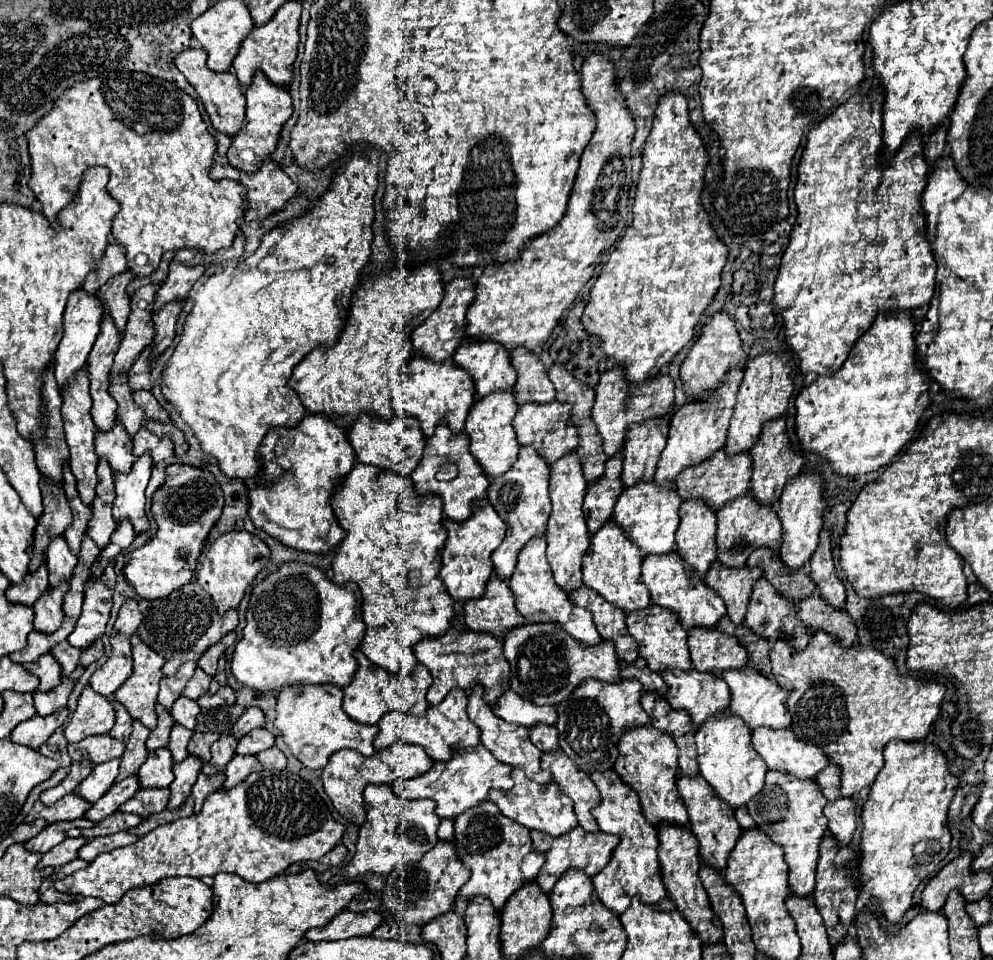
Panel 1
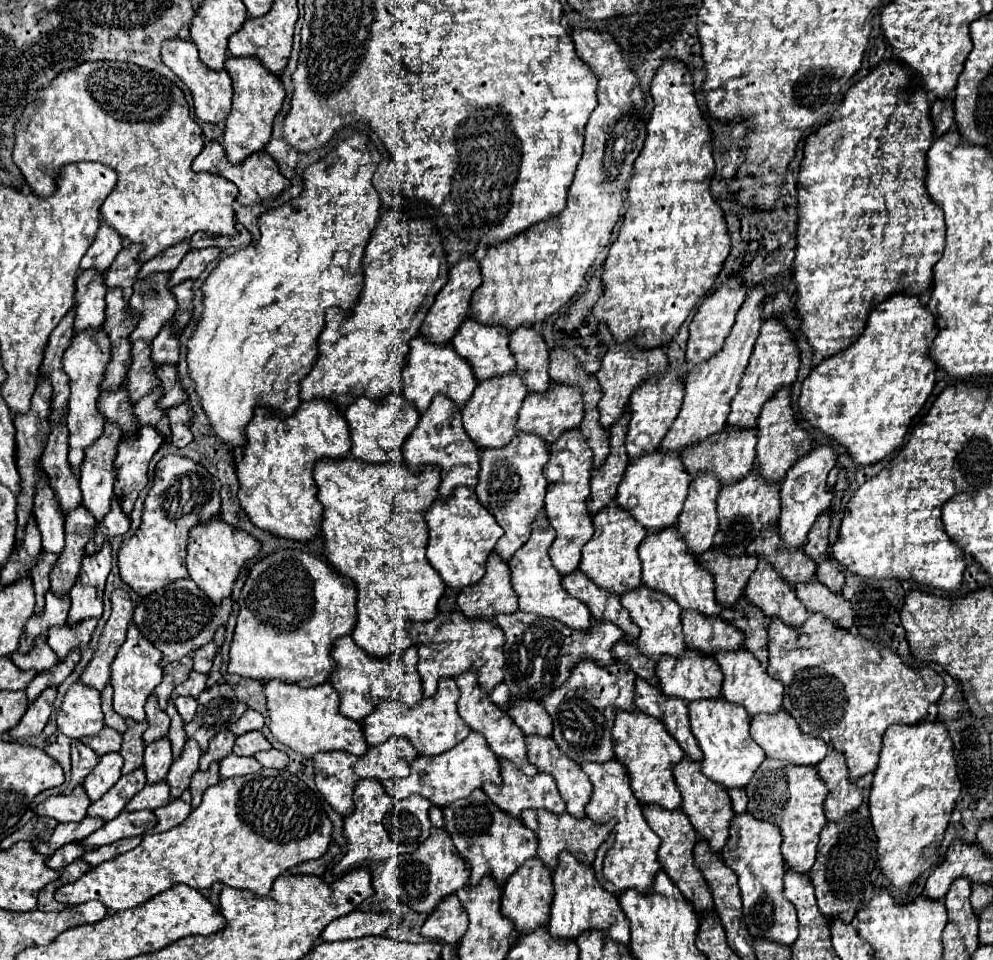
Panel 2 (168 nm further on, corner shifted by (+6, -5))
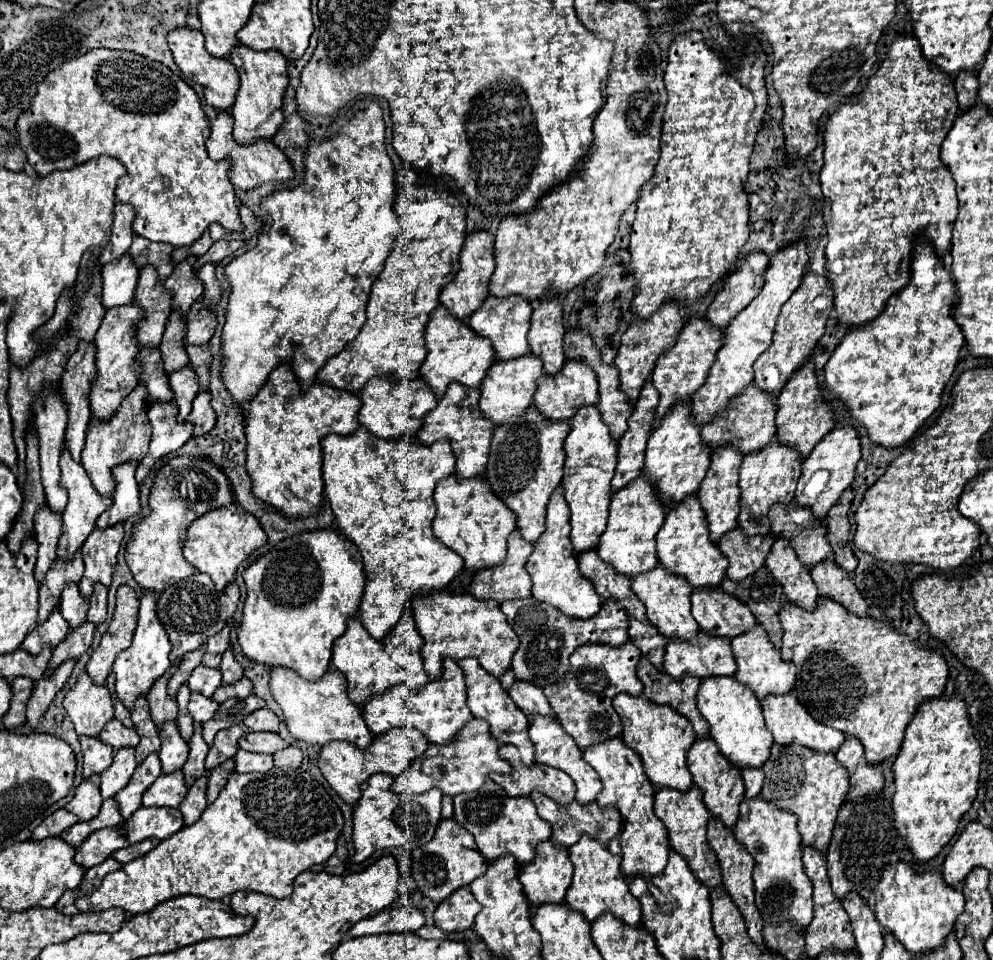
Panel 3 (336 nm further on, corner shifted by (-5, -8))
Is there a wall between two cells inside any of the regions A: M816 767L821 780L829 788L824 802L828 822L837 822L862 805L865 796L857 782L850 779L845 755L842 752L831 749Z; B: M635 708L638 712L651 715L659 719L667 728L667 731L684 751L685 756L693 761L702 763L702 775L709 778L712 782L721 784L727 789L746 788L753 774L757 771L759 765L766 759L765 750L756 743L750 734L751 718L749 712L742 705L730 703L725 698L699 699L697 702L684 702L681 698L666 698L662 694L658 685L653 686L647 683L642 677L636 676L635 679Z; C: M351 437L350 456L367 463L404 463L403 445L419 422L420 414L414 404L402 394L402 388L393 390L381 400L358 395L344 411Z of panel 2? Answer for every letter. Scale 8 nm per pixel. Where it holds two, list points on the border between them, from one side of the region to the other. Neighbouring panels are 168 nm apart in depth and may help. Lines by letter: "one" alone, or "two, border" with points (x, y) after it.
A: one
B: two, border (688, 702), (689, 726), (701, 751), (700, 761)
C: one

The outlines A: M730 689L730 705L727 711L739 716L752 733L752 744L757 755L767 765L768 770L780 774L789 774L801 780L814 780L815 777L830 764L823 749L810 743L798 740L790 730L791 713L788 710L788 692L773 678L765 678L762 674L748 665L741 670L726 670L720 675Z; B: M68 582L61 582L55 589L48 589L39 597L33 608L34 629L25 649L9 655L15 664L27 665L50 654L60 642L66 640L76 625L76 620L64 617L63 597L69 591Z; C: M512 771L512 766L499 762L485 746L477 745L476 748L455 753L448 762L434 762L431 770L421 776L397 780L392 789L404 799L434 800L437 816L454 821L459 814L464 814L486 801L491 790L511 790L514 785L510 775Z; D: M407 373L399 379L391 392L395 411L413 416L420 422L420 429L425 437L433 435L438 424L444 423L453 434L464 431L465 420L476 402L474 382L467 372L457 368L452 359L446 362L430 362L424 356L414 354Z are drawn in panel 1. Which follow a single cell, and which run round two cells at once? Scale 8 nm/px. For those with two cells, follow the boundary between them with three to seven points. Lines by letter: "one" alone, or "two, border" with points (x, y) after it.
A: two, border (789, 729), (774, 729), (761, 725), (751, 732)
B: two, border (64, 617), (61, 625), (53, 633), (47, 634), (33, 629)
C: one
D: one

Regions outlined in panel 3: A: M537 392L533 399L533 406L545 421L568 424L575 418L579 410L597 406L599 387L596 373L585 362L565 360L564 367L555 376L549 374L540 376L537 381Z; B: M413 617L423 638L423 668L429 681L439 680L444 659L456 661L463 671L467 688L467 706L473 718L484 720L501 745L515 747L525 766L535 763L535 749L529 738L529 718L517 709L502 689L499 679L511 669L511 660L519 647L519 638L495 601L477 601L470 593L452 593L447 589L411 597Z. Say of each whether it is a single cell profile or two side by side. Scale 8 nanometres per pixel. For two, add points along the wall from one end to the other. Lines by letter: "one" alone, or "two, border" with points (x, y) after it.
A: one
B: two, border (457, 662), (464, 657), (473, 656), (493, 677), (498, 679)

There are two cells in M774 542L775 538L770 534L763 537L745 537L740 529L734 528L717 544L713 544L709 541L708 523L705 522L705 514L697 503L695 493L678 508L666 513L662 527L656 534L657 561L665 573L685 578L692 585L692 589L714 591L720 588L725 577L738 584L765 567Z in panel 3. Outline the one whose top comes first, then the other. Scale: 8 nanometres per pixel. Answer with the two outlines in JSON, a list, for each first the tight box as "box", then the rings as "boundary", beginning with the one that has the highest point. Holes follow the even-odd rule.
[{"box":[656,493,729,591],"boundary":[[[697,493],[684,501],[678,508],[666,513],[662,527],[656,534],[657,561],[665,573],[685,578],[692,589],[714,591],[720,588],[729,562],[717,545],[709,541],[708,523],[697,503]]]},{"box":[716,528,775,584],"boundary":[[[737,528],[726,533],[716,545],[729,562],[727,579],[738,584],[765,567],[774,542],[775,538],[770,534],[763,537],[745,537]]]}]

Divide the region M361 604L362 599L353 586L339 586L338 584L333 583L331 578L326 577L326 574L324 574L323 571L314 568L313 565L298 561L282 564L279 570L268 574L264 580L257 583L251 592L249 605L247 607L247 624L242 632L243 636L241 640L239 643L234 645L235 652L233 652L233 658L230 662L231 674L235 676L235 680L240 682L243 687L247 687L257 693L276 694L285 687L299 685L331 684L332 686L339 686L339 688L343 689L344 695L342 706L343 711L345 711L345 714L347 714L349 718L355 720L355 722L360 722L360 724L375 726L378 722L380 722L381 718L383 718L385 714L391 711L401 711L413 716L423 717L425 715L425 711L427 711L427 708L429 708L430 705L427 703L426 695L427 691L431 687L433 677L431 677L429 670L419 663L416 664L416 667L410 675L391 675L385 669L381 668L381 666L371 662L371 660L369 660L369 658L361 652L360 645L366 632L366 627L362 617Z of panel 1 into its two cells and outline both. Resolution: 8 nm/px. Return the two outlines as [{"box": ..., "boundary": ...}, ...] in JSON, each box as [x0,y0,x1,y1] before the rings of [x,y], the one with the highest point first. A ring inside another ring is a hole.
[{"box":[230,562,366,693],"boundary":[[[289,562],[282,564],[279,570],[272,572],[265,577],[264,580],[257,583],[251,592],[249,605],[247,607],[247,624],[243,630],[243,636],[239,643],[234,645],[235,652],[231,660],[230,672],[235,676],[235,680],[240,682],[243,687],[254,690],[257,693],[279,693],[283,688],[288,686],[299,685],[318,685],[331,684],[332,686],[339,686],[339,688],[346,688],[353,681],[353,675],[357,672],[359,662],[355,658],[355,652],[360,649],[361,642],[365,636],[366,627],[363,622],[363,614],[361,611],[362,599],[357,590],[350,585],[339,586],[333,583],[331,578],[326,577],[323,571],[314,568],[313,565],[302,562]]]},{"box":[343,649,433,726],"boundary":[[[361,649],[355,652],[355,658],[359,662],[357,672],[353,675],[353,681],[343,689],[343,711],[349,718],[375,726],[385,714],[391,711],[406,712],[417,717],[423,717],[429,708],[426,695],[431,687],[433,677],[429,670],[422,664],[417,663],[410,675],[391,675],[385,669],[371,662]]]}]

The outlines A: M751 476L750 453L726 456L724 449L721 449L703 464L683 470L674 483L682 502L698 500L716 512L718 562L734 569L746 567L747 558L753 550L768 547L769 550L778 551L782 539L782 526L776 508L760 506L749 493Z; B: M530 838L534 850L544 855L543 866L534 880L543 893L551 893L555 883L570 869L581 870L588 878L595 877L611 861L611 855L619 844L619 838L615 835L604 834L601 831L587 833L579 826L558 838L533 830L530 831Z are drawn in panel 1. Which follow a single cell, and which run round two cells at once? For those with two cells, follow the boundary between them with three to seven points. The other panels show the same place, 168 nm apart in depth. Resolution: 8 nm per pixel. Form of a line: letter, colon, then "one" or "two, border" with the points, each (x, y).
A: two, border (748, 492), (727, 501), (716, 513)
B: one

